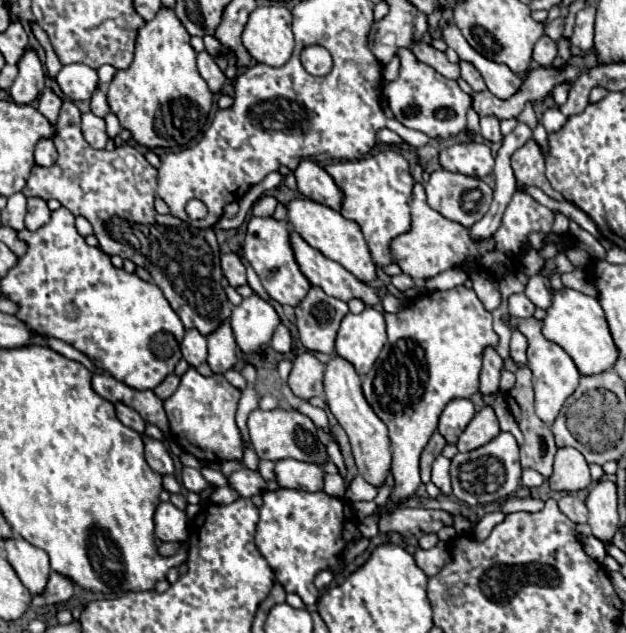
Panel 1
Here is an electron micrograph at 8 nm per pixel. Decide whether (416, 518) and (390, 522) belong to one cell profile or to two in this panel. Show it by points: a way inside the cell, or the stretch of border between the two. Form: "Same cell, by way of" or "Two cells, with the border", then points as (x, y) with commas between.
Same cell, by way of (404, 519)

